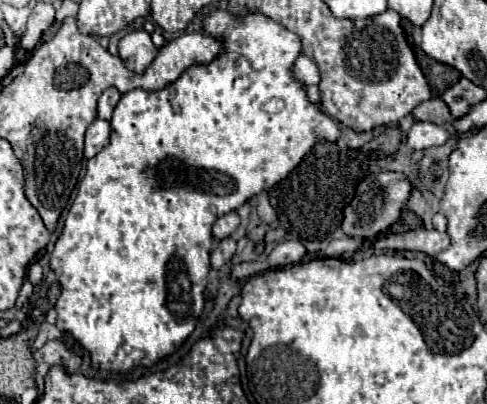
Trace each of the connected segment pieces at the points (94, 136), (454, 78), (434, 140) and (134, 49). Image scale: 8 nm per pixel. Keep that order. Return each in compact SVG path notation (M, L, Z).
M94 120L90 124L90 128L86 130L86 148L84 148L84 156L86 158L92 158L96 156L106 144L108 144L108 138L110 138L110 122L106 120Z
M414 48L414 54L416 54L416 60L434 94L442 94L444 90L448 90L452 84L456 84L462 78L460 72L456 72L456 68L452 68L448 64L440 64L438 60L432 60L420 48Z
M416 122L406 134L406 146L410 150L424 150L432 146L442 146L450 140L450 132L432 124L432 122Z
M134 30L134 32L128 32L120 40L118 52L120 52L120 58L124 60L124 64L132 72L140 74L152 64L154 56L158 54L158 48L152 44L150 34L146 30Z

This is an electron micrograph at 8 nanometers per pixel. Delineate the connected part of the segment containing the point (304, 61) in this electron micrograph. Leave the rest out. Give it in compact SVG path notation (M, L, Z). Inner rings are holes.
M298 56L296 64L294 64L294 76L304 82L304 84L314 84L318 86L320 84L320 70L318 70L318 64L308 58L308 56Z

